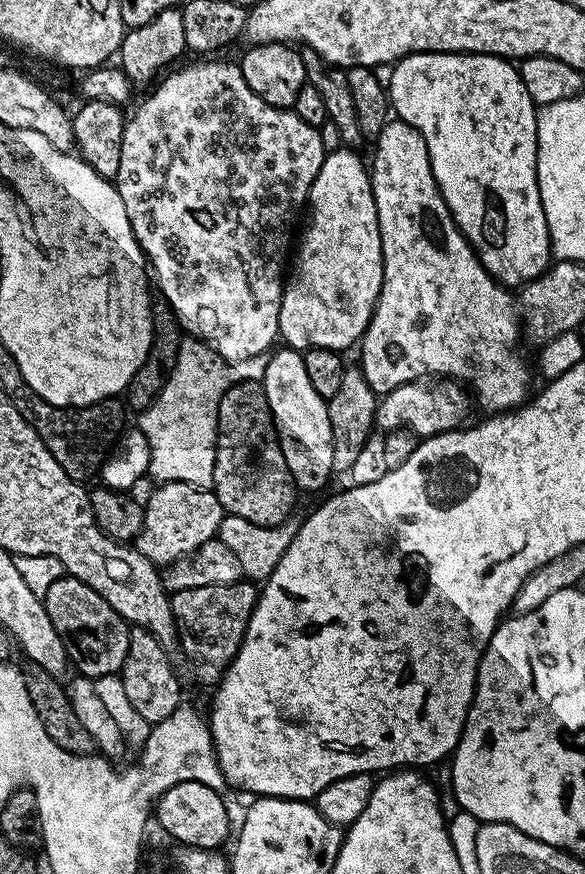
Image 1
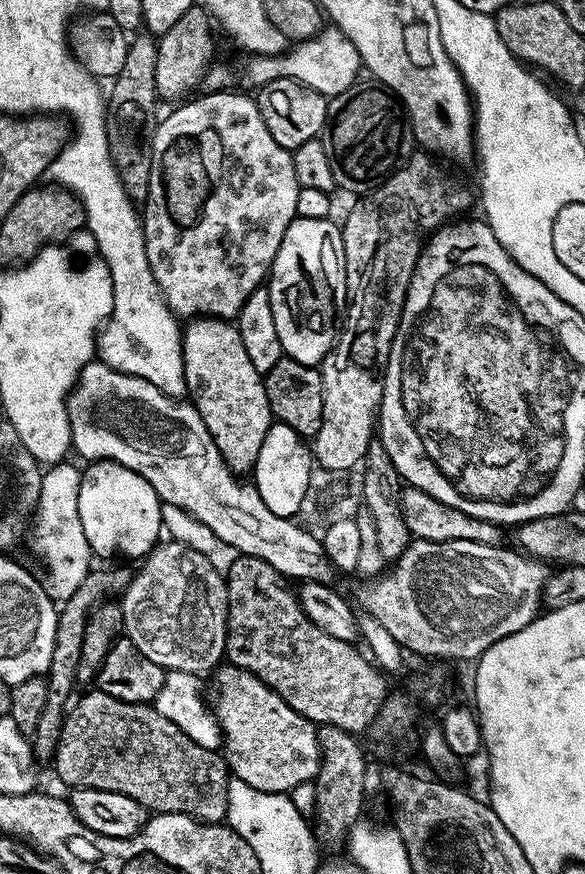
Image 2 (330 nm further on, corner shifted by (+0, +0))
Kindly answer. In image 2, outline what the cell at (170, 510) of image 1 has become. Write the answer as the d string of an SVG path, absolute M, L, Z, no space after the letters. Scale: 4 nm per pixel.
M175 542L157 543L156 547L143 557L144 564L139 569L135 569L132 581L128 584L128 589L122 594L122 607L124 609L124 630L123 635L130 641L134 642L134 646L138 646L138 650L142 654L146 654L146 658L150 658L150 662L158 662L158 666L169 672L195 672L197 674L211 673L225 659L224 647L226 646L226 634L228 633L228 585L225 577L218 571L212 563L202 554L198 554L198 550L190 550L190 546L178 544Z

